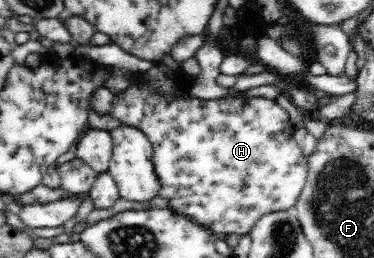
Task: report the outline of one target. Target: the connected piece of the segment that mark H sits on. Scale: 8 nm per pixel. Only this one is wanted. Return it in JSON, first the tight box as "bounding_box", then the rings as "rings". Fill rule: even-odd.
{"bounding_box":[113,82,308,236],"rings":[[[141,82],[129,85],[128,89],[120,95],[114,95],[113,117],[120,120],[122,125],[134,127],[144,133],[148,141],[153,146],[154,170],[161,182],[161,197],[171,199],[171,209],[178,214],[187,216],[195,220],[198,224],[202,224],[217,236],[229,233],[250,233],[252,227],[256,225],[258,219],[262,219],[268,213],[276,213],[278,211],[286,211],[294,207],[295,203],[302,194],[307,176],[308,176],[308,159],[302,154],[301,148],[295,141],[292,123],[290,122],[290,113],[275,100],[266,97],[247,97],[245,95],[235,95],[232,97],[224,97],[218,99],[184,99],[184,98],[164,98],[163,95],[156,97],[157,93],[151,93]]]}

